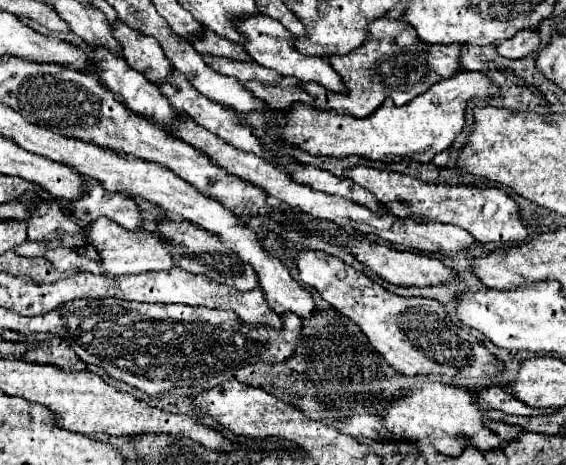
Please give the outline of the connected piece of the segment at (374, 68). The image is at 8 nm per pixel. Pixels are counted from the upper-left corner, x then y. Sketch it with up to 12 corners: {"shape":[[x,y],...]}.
{"shape":[[402,19],[370,23],[330,57],[346,93],[304,85],[316,109],[368,117],[460,71],[462,45],[426,45]]}

